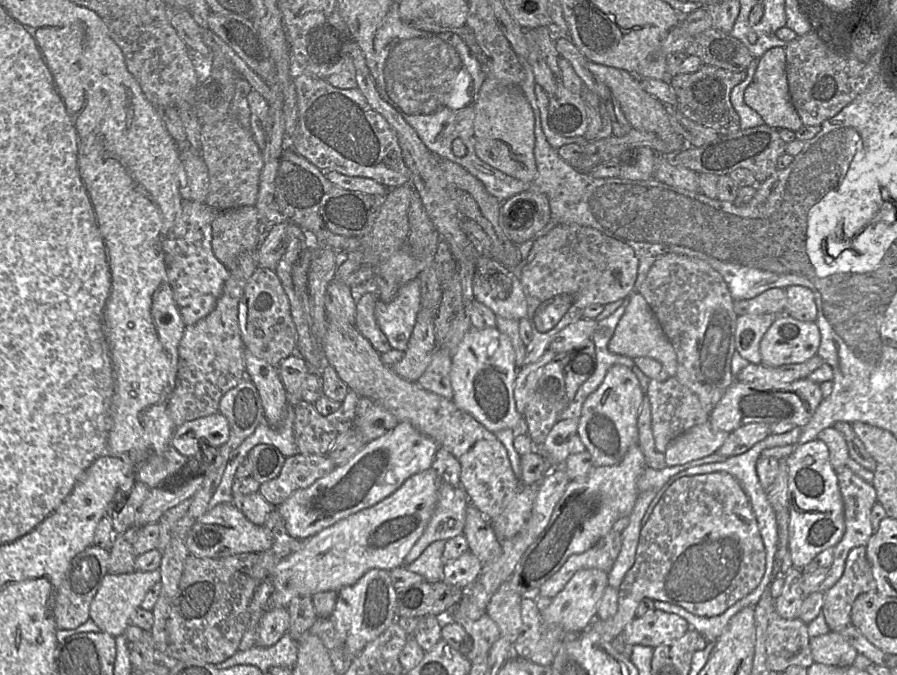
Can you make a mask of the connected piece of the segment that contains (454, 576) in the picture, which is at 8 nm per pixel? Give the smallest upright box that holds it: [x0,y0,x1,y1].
[443,551,483,588]

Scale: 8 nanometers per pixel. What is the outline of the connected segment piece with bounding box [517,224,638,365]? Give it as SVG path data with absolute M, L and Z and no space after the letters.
M557 225L537 239L517 273L532 328L532 339L526 345L525 365L537 361L560 330L582 319L586 306L606 305L628 297L634 289L637 274L638 259L633 248L594 228Z

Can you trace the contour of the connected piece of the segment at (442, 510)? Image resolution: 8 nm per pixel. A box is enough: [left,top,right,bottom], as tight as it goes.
[403,478,468,566]

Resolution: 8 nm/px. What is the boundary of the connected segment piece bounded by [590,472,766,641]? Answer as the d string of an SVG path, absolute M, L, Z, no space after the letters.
M727 472L681 477L667 488L642 525L634 564L618 588L617 612L607 620L596 618L590 628L611 641L636 618L636 609L644 598L668 602L702 617L718 616L756 589L765 569L763 539L749 498L739 482Z

